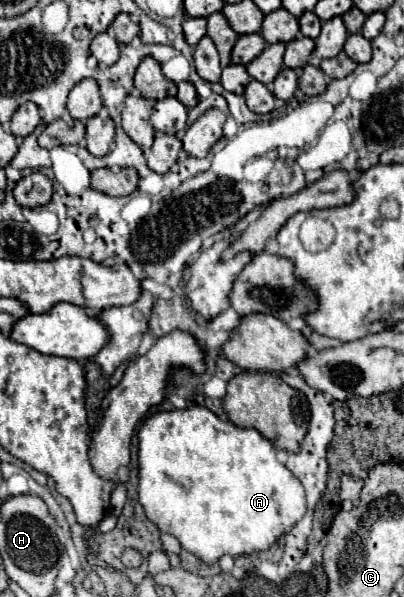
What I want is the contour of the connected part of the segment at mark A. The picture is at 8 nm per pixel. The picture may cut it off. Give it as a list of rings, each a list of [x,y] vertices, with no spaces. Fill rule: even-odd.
[[[206,406],[156,412],[142,424],[138,440],[138,502],[160,532],[176,536],[184,550],[190,550],[204,562],[216,562],[224,554],[238,556],[268,550],[278,536],[286,534],[306,512],[304,488],[296,476],[276,460],[274,446],[258,430],[244,430],[232,422],[222,422]]]

